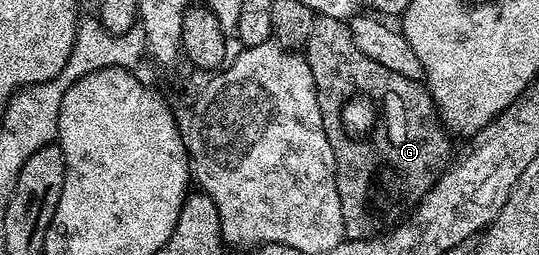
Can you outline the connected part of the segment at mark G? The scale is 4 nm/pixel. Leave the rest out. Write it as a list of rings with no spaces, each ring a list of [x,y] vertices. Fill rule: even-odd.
[[[316,16],[313,31],[309,31],[305,56],[322,93],[323,112],[329,118],[327,134],[332,147],[336,150],[335,178],[337,195],[341,195],[343,228],[346,236],[351,239],[378,237],[400,219],[406,218],[422,201],[423,196],[437,184],[439,176],[447,170],[453,160],[452,134],[439,117],[439,109],[435,105],[435,100],[431,98],[426,84],[423,81],[405,79],[389,67],[381,67],[381,63],[369,59],[369,55],[365,55],[365,51],[361,51],[353,41],[351,31],[343,31],[341,37],[341,21],[332,17]],[[348,93],[367,93],[367,97],[371,97],[367,105],[375,105],[375,118],[379,119],[376,125],[364,121],[360,127],[353,121],[343,119],[352,117],[351,113],[343,113],[343,97]],[[366,132],[375,133],[375,141],[370,141]]]

